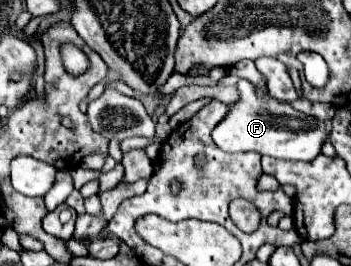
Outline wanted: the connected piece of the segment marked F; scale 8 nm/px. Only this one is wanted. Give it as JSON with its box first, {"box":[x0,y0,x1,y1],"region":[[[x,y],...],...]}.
{"box":[213,79,329,161],"region":[[[239,79],[237,89],[241,93],[241,101],[233,103],[227,117],[213,129],[213,141],[221,151],[255,151],[259,155],[291,161],[313,161],[321,153],[323,143],[329,139],[325,121],[295,111],[289,103],[281,103],[273,97],[259,99],[253,85],[245,79]]]}

